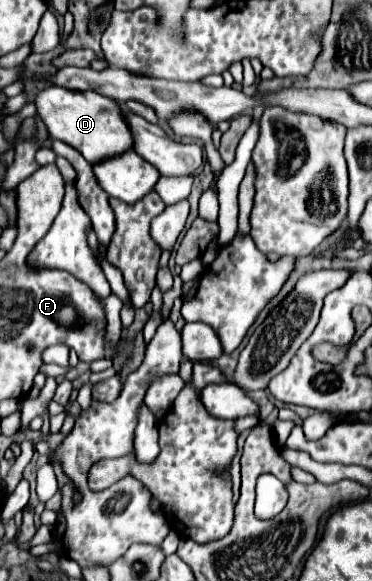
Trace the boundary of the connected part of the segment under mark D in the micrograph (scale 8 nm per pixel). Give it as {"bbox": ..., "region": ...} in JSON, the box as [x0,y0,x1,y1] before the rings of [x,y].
{"bbox":[34,86,134,164],"region":[[[50,86],[36,96],[34,104],[38,106],[38,116],[46,124],[50,138],[58,138],[74,146],[78,152],[82,150],[82,156],[90,164],[98,164],[128,150],[134,150],[132,130],[124,120],[122,106],[114,98],[108,98],[98,92],[78,92],[60,86]]]}

